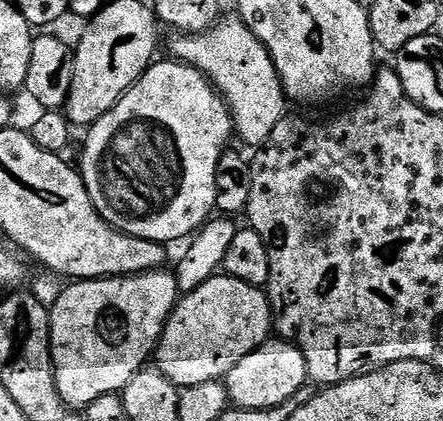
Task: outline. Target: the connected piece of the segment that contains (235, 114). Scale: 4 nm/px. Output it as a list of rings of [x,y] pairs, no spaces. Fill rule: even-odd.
[[[224,18],[210,30],[195,34],[184,34],[176,39],[180,40],[173,42],[171,55],[181,64],[189,64],[191,68],[197,68],[209,80],[212,87],[224,97],[232,115],[235,135],[239,139],[241,136],[252,147],[252,150],[263,146],[270,138],[274,126],[278,126],[278,122],[283,120],[286,115],[284,88],[280,85],[280,76],[276,73],[276,67],[266,50],[266,46],[239,18],[233,18],[233,20]]]

